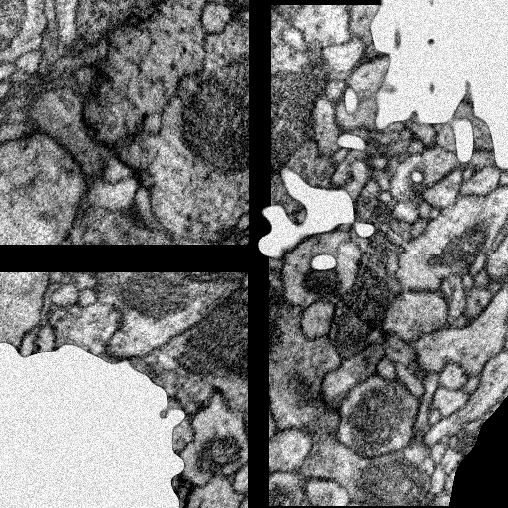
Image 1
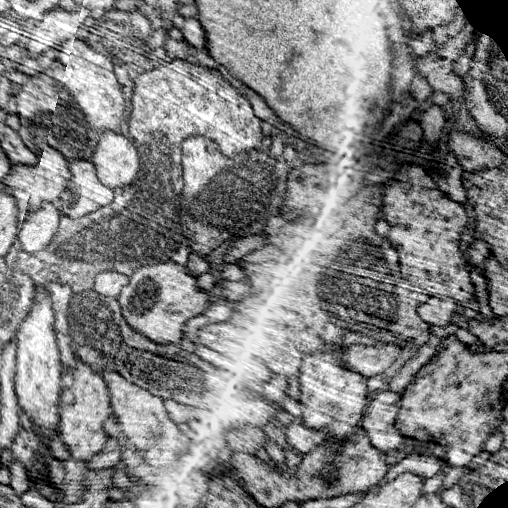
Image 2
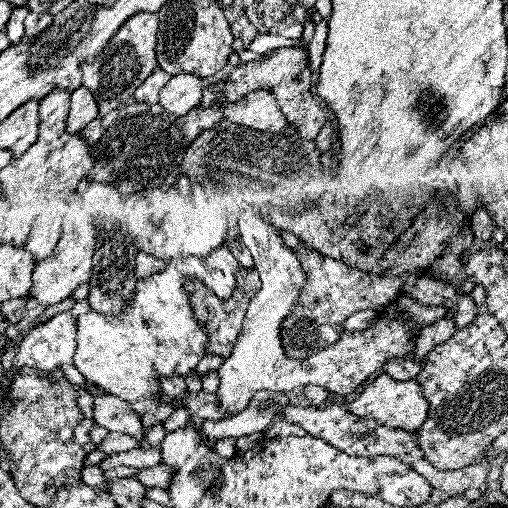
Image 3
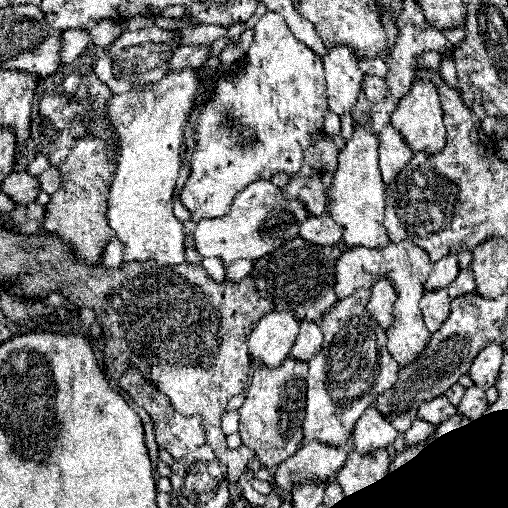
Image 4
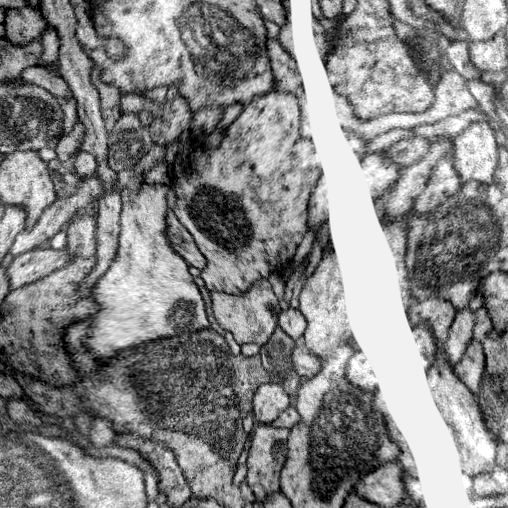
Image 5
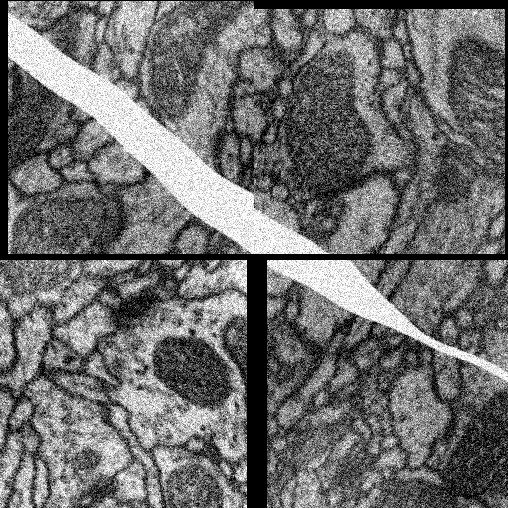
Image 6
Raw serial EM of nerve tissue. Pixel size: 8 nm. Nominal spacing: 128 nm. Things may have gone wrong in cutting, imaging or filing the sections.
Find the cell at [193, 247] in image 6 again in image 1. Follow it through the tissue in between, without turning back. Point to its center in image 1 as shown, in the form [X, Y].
[316, 319]

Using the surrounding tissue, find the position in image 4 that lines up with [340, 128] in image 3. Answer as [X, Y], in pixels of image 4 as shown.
[101, 359]

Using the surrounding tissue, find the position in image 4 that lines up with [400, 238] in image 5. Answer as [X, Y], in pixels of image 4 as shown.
[372, 181]

